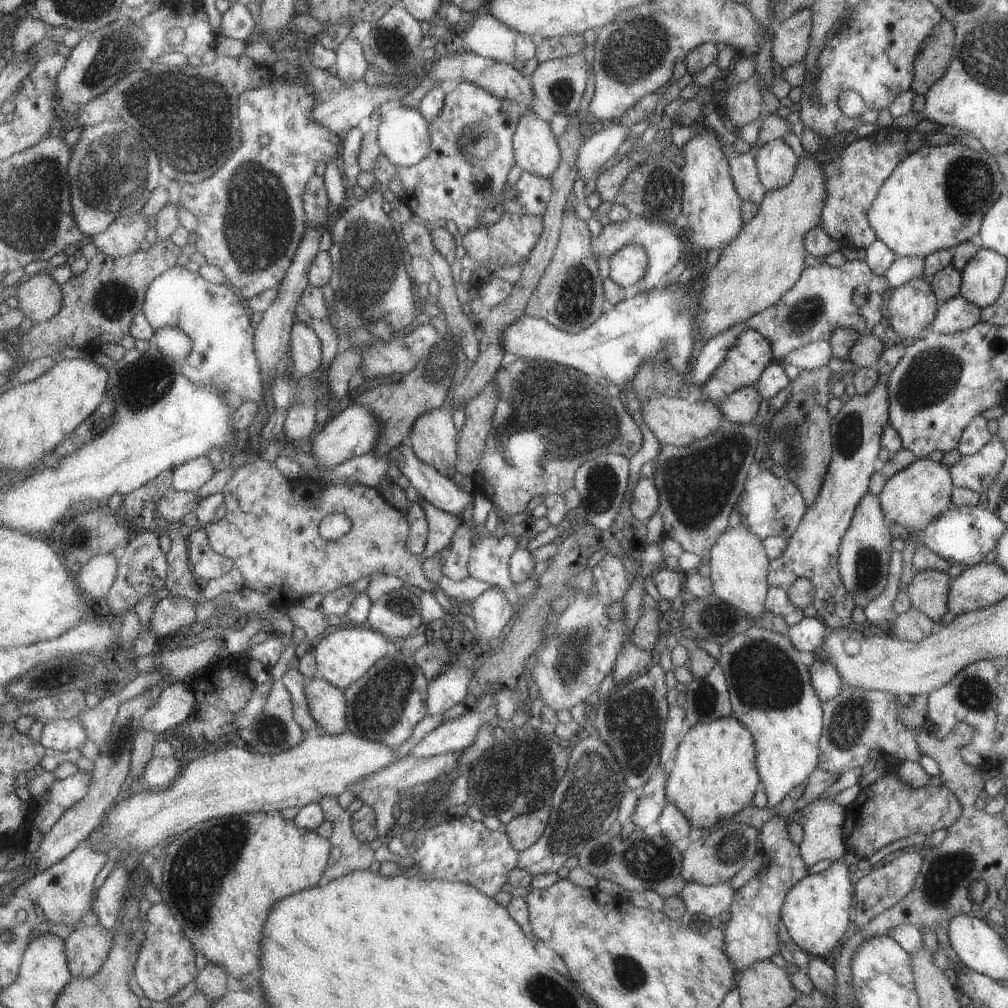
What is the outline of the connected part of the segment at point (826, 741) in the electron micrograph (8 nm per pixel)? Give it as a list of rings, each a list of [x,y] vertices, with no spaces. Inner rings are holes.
[[[843,686],[841,692],[823,704],[823,730],[819,736],[819,768],[825,772],[847,772],[867,762],[871,748],[881,748],[883,756],[895,756],[901,762],[917,762],[921,758],[917,736],[911,728],[895,722],[895,696],[887,692],[865,692]]]

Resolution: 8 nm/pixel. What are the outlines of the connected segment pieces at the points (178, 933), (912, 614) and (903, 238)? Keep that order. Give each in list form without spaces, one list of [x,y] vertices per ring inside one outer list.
[[[165,902],[153,904],[149,908],[147,940],[141,948],[141,954],[137,958],[137,968],[135,968],[135,978],[145,990],[147,998],[155,1002],[167,1002],[169,998],[177,996],[183,988],[187,988],[191,982],[195,982],[199,976],[195,966],[197,954],[199,952],[193,948],[193,942],[185,936],[171,908]]]
[[[909,608],[905,614],[895,616],[891,630],[887,634],[893,634],[895,638],[905,640],[905,642],[919,642],[931,636],[937,628],[939,628],[937,622],[933,622],[929,616],[925,616],[923,612],[915,608]]]
[[[963,138],[943,146],[921,146],[919,150],[907,154],[893,168],[887,180],[879,186],[867,210],[867,222],[877,236],[877,240],[865,248],[865,262],[869,264],[869,270],[877,276],[885,276],[887,268],[895,262],[897,254],[901,258],[905,256],[927,258],[933,252],[959,246],[965,240],[977,236],[981,228],[981,218],[1001,198],[1003,174],[997,168],[999,162],[993,156],[989,156],[981,148],[975,148],[975,144]]]

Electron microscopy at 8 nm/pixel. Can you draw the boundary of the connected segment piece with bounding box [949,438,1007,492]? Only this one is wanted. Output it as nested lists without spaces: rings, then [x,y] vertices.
[[[991,438],[973,456],[961,456],[961,460],[949,468],[953,488],[985,492],[993,478],[997,478],[1005,456],[1007,450],[1003,450],[1003,442],[997,438]]]

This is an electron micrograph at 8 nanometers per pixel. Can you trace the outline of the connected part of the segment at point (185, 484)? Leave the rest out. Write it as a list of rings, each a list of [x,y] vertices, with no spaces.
[[[197,458],[189,464],[183,464],[173,472],[173,490],[199,492],[211,478],[217,476],[217,470],[219,468],[213,468],[209,458]]]

